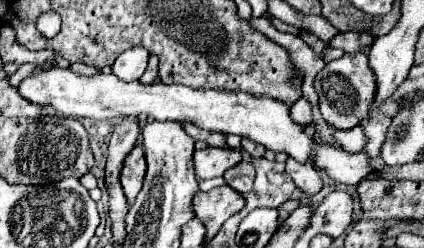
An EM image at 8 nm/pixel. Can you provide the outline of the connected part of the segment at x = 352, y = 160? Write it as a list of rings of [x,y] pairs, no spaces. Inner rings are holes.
[[[50,67],[50,69],[34,69],[22,83],[16,87],[24,99],[30,103],[48,105],[58,115],[72,119],[116,119],[116,117],[150,117],[158,121],[182,121],[192,123],[206,131],[216,131],[222,135],[240,135],[252,139],[254,143],[264,145],[274,153],[286,153],[298,163],[310,163],[314,169],[324,171],[330,181],[338,185],[358,185],[364,179],[370,179],[378,173],[372,165],[372,157],[364,151],[350,153],[334,143],[318,141],[316,137],[304,131],[304,125],[296,123],[290,117],[290,105],[270,99],[256,97],[244,91],[218,91],[218,89],[192,89],[184,85],[164,85],[150,83],[142,85],[140,81],[124,83],[116,75],[92,75],[82,77],[70,69]]]

